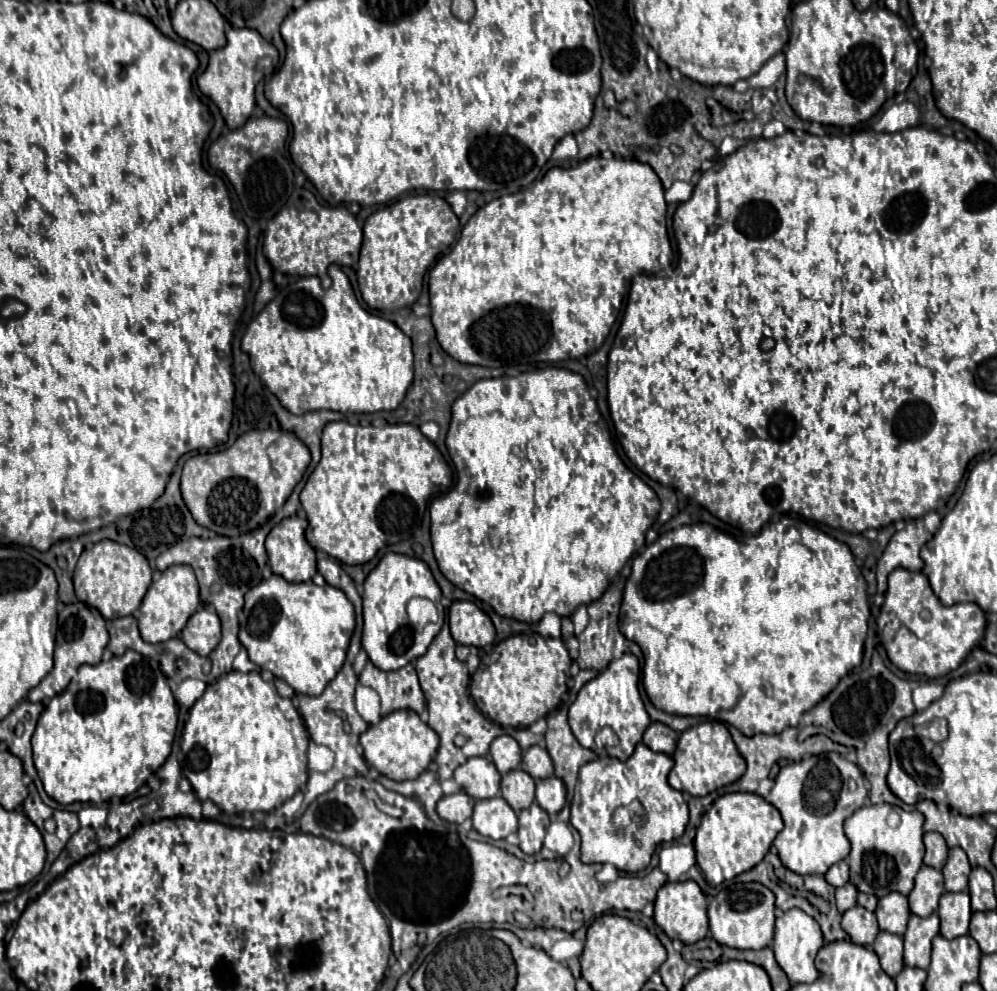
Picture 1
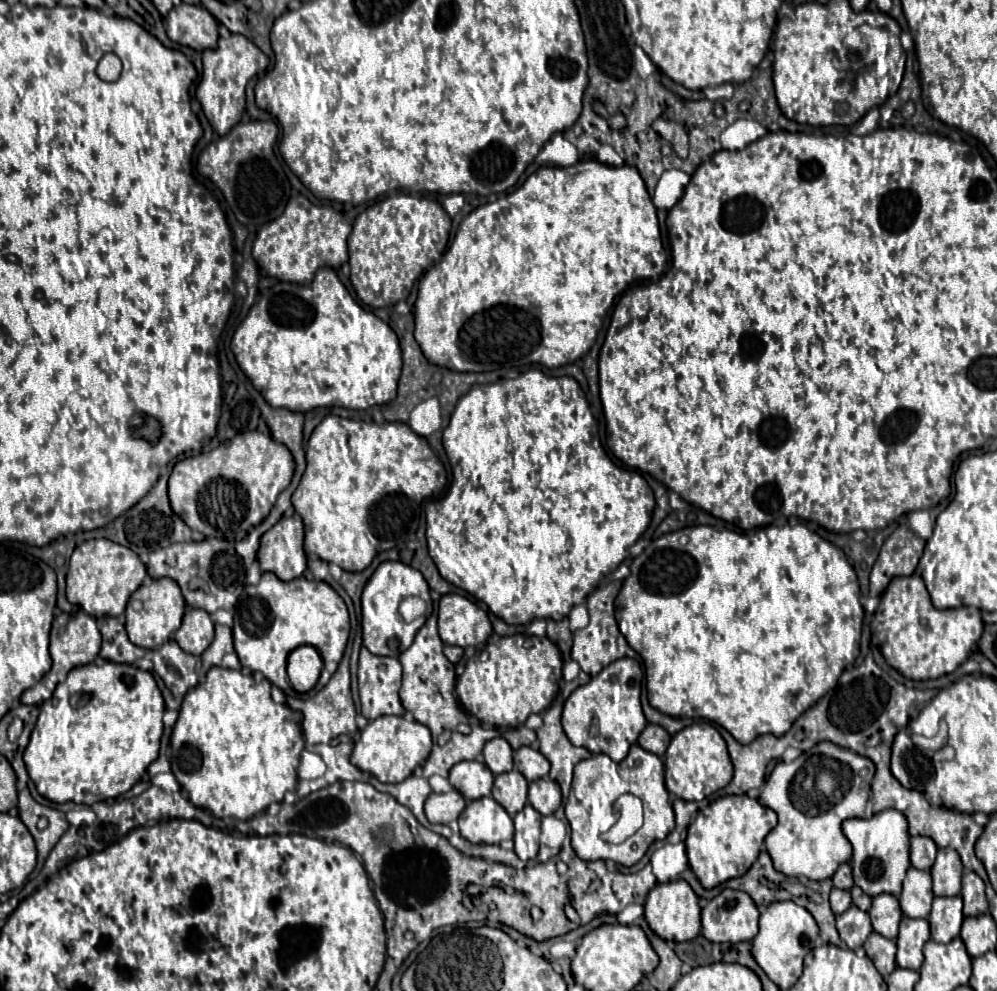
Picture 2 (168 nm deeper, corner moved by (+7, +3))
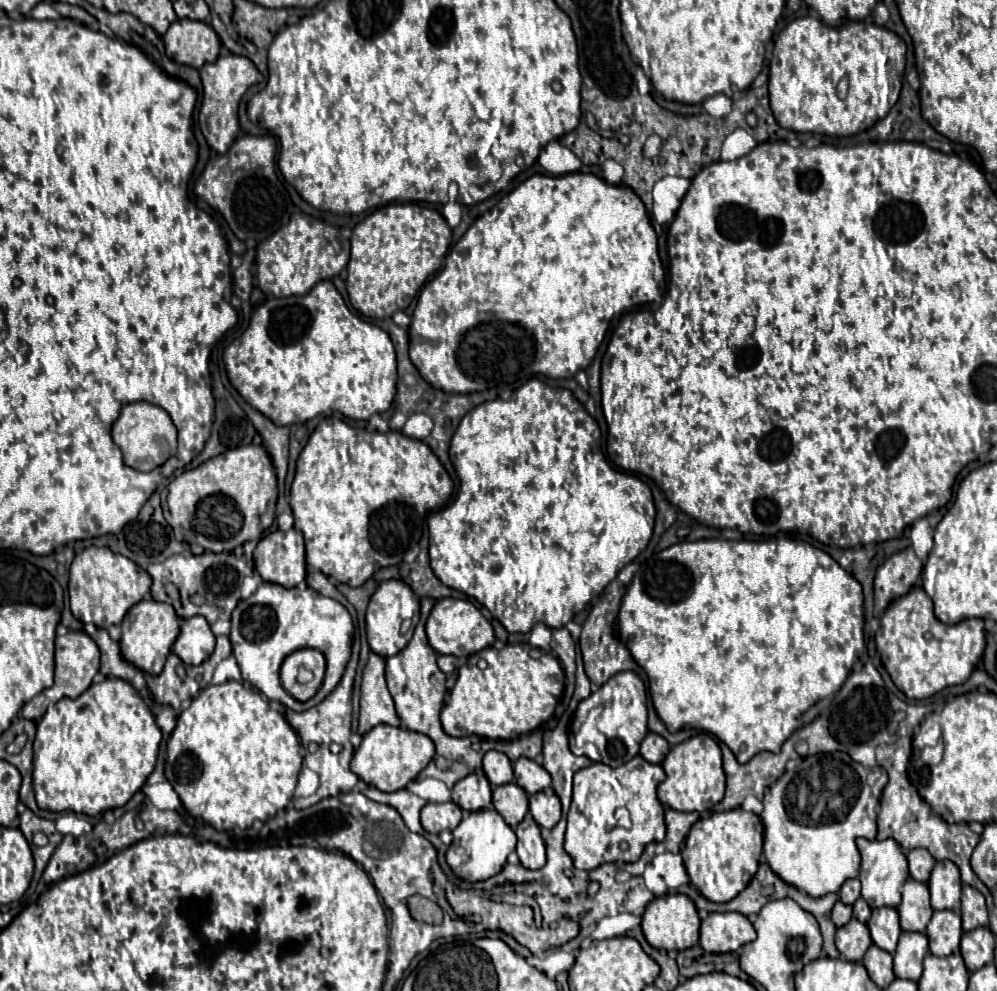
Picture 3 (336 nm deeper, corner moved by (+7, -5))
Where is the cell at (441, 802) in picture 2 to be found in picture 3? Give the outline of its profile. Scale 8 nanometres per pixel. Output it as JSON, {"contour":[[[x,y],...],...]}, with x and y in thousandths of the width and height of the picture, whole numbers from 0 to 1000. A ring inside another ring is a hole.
{"contour":[[[428,810],[422,816],[422,832],[430,841],[454,839],[464,824],[464,818],[456,810]]]}

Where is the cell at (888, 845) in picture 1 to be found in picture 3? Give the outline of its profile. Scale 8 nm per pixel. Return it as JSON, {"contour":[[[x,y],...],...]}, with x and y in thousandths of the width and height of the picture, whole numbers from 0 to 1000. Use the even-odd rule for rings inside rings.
{"contour":[[[860,847],[860,857],[864,859],[864,905],[878,917],[882,915],[900,915],[904,911],[904,897],[908,889],[912,887],[910,879],[910,867],[906,857],[902,855],[900,849],[888,847],[888,849],[870,849],[870,847]]]}

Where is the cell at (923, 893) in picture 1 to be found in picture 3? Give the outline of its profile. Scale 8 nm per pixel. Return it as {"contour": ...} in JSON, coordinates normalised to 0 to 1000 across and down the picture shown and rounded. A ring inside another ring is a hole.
{"contour":[[[910,887],[906,895],[906,909],[900,915],[902,927],[904,927],[904,937],[906,939],[922,939],[926,941],[936,917],[932,913],[932,897],[928,891]]]}

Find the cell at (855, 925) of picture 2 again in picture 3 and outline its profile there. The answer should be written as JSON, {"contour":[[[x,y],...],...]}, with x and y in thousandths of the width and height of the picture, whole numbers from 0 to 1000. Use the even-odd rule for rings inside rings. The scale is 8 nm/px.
{"contour":[[[854,927],[850,933],[840,937],[838,943],[838,954],[842,958],[842,962],[850,968],[850,970],[864,970],[868,960],[874,956],[874,943],[868,931],[862,931],[860,927]]]}

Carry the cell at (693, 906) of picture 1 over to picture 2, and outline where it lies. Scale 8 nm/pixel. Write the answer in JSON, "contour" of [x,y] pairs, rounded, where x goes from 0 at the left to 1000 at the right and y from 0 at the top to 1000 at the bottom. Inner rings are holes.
{"contour":[[[671,889],[667,893],[657,893],[647,911],[647,927],[651,935],[667,950],[691,950],[697,948],[703,939],[703,915],[701,915],[701,905],[695,901],[689,889]]]}

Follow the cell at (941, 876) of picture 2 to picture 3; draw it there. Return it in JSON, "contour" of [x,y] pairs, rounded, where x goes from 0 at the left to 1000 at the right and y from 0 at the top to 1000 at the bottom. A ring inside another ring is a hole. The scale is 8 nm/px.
{"contour":[[[942,869],[932,887],[934,915],[936,917],[964,917],[964,885],[960,873],[954,869]]]}

